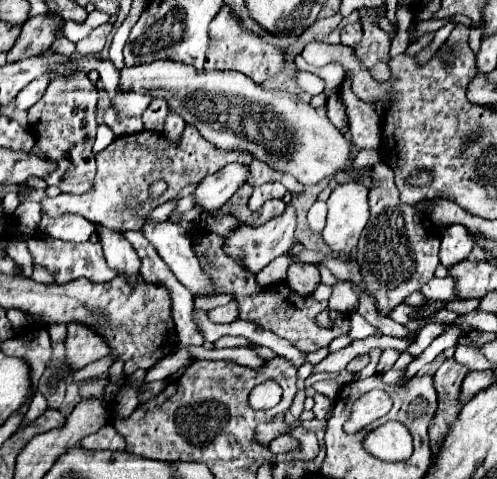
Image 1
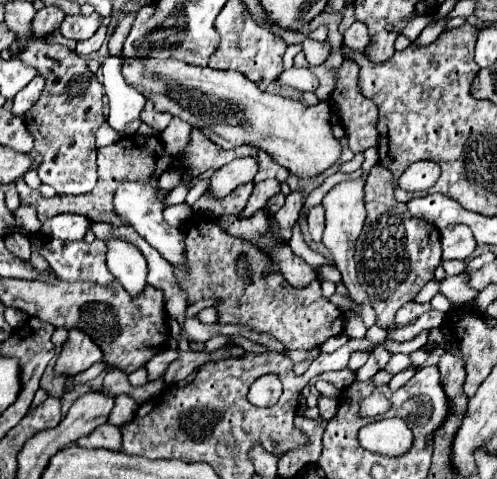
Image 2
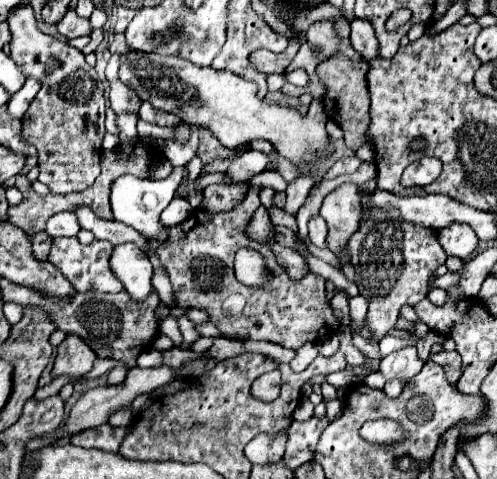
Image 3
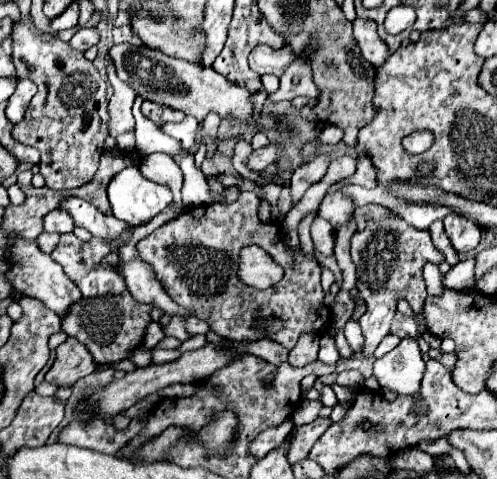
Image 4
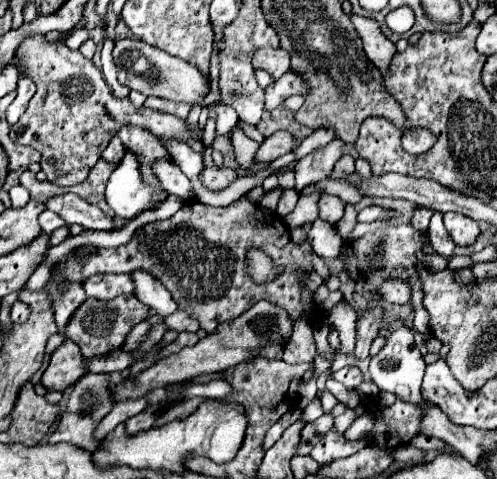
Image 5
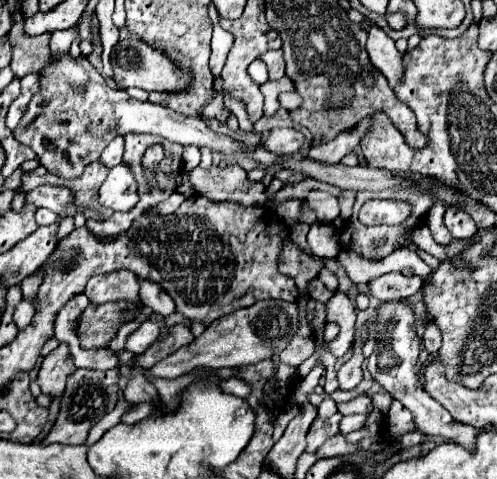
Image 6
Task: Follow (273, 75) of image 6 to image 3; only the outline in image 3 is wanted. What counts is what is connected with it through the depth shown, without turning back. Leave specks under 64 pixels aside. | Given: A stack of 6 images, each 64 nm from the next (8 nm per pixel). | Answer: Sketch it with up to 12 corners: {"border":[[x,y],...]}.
{"border":[[291,42],[282,54],[252,52],[250,60],[264,74],[282,74],[300,44]]}

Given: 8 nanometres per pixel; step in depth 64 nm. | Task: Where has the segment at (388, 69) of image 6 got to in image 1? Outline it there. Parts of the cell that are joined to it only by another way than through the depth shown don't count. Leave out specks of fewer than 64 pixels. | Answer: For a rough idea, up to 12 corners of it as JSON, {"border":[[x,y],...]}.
{"border":[[360,22],[342,28],[340,42],[356,46],[362,40]]}

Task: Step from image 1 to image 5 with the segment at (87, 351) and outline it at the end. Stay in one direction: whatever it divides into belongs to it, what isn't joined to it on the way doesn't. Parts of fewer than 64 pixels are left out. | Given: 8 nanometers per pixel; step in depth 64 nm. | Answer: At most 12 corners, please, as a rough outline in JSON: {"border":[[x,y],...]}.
{"border":[[76,342],[52,352],[42,386],[64,392],[86,368]]}

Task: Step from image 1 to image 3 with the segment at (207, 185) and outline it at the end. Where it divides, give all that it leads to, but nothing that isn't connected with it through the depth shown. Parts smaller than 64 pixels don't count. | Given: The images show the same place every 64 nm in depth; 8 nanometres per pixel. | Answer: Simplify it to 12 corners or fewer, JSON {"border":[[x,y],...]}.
{"border":[[246,150],[230,168],[228,178],[248,182],[262,172],[268,154]]}

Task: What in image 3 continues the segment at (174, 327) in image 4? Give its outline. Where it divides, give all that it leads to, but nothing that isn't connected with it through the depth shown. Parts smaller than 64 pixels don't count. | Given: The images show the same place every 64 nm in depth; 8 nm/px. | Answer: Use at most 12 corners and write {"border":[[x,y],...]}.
{"border":[[178,316],[178,328],[184,344],[200,338],[186,316]]}

